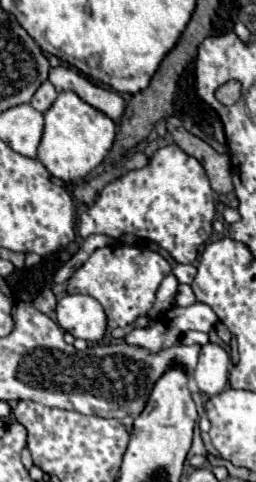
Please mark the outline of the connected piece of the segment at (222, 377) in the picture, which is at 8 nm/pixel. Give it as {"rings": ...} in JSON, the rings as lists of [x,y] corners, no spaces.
{"rings":[[[214,342],[204,344],[198,356],[198,366],[192,374],[198,388],[208,396],[222,392],[228,384],[228,364],[230,356],[222,346]]]}

